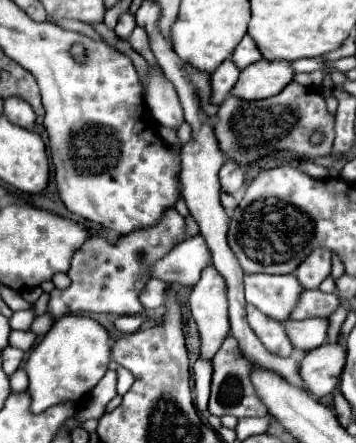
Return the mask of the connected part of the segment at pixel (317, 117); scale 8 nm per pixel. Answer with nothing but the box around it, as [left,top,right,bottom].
[214,81,334,169]

